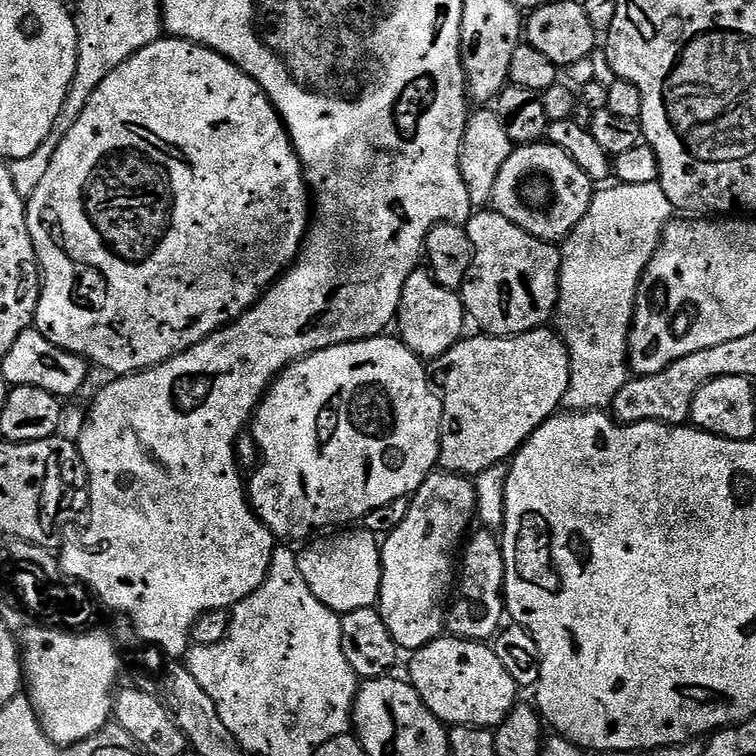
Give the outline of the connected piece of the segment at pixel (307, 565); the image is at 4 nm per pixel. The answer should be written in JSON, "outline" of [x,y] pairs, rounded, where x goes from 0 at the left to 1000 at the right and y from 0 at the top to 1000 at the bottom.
{"outline":[[[466,701],[425,708],[406,721],[409,725],[403,730],[398,729],[394,734],[394,749],[399,754],[399,765],[405,765],[405,775],[410,775],[421,796],[446,812],[497,804],[505,775],[505,720],[499,705],[485,701],[460,702]]]}

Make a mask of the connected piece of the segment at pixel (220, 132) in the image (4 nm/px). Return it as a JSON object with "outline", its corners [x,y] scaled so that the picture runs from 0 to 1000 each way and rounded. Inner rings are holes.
{"outline":[[[213,50],[198,61],[183,66],[183,71],[177,71],[167,82],[161,82],[161,87],[156,87],[156,93],[151,93],[151,98],[146,98],[146,103],[140,103],[140,108],[135,108],[135,114],[130,114],[130,119],[124,119],[124,124],[119,124],[119,135],[114,135],[114,146],[108,146],[103,161],[98,161],[98,167],[89,169],[81,180],[85,181],[78,181],[71,198],[71,209],[66,209],[66,220],[62,222],[60,233],[56,234],[56,242],[50,245],[50,251],[45,251],[45,257],[36,261],[34,265],[37,310],[48,332],[48,347],[53,351],[53,398],[50,399],[45,433],[66,454],[75,455],[77,459],[86,460],[90,466],[101,466],[126,485],[128,481],[130,485],[149,492],[147,495],[149,499],[173,497],[177,492],[192,492],[196,487],[206,487],[210,481],[218,481],[221,476],[228,476],[231,471],[251,463],[262,452],[271,450],[274,444],[282,444],[288,435],[307,427],[321,413],[329,413],[343,399],[344,393],[376,364],[378,356],[390,349],[392,340],[399,332],[402,313],[406,312],[410,300],[410,250],[402,218],[392,206],[386,185],[376,169],[376,160],[365,149],[365,143],[347,119],[347,114],[341,114],[341,108],[336,108],[336,103],[331,103],[319,90],[310,87],[310,82],[304,82],[298,74],[272,61],[258,58],[255,53]]]}

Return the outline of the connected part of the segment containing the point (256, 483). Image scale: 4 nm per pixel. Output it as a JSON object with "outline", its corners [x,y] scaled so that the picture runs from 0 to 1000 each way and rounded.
{"outline":[[[513,443],[491,444],[488,450],[464,450],[460,455],[437,458],[425,466],[411,466],[403,476],[393,476],[361,503],[360,512],[345,529],[344,538],[339,541],[331,557],[331,570],[343,593],[343,615],[332,626],[325,649],[335,677],[344,684],[345,690],[354,697],[366,716],[406,716],[430,701],[444,701],[451,696],[464,694],[460,693],[464,688],[480,689],[481,683],[489,680],[489,675],[511,669],[511,664],[521,664],[533,656],[544,657],[578,618],[582,607],[582,560],[587,546],[587,530],[578,520],[577,524],[571,520],[571,508],[566,504],[565,489],[561,488],[565,487],[562,478],[544,466],[533,450],[522,443]]]}

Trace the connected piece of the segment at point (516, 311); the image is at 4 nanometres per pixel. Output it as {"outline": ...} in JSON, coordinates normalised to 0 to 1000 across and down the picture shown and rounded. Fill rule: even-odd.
{"outline":[[[655,278],[631,280],[616,295],[624,321],[624,354],[611,382],[615,414],[630,422],[631,435],[648,444],[684,444],[721,433],[741,399],[742,329],[696,310]]]}

